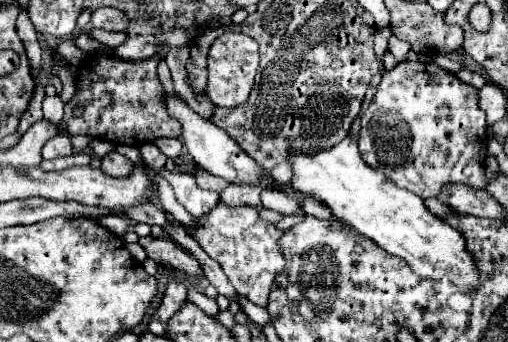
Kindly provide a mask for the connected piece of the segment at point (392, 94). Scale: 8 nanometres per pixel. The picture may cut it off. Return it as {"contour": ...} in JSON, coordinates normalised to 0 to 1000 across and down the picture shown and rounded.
{"contour":[[[791,178],[768,208],[756,208],[724,319],[709,336],[705,430],[717,471],[752,500],[783,547],[839,576],[862,576],[866,553],[882,535],[913,535],[933,553],[957,547],[953,465],[957,465],[957,336],[941,313],[941,260],[906,237],[894,213],[866,202],[858,184]]]}

